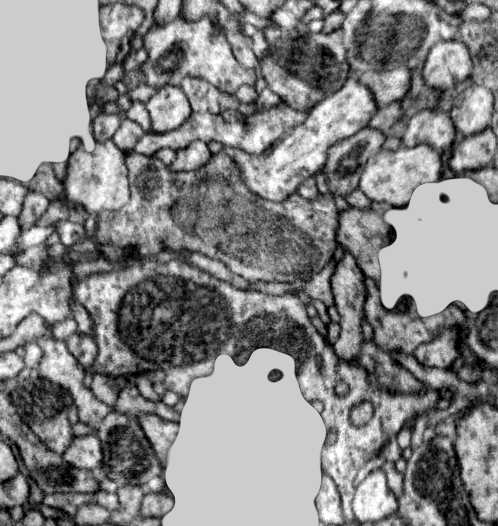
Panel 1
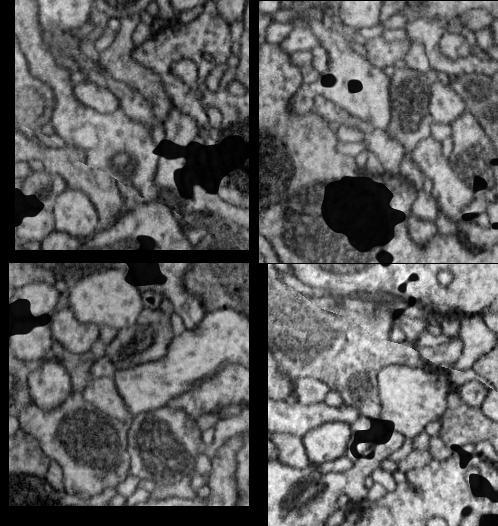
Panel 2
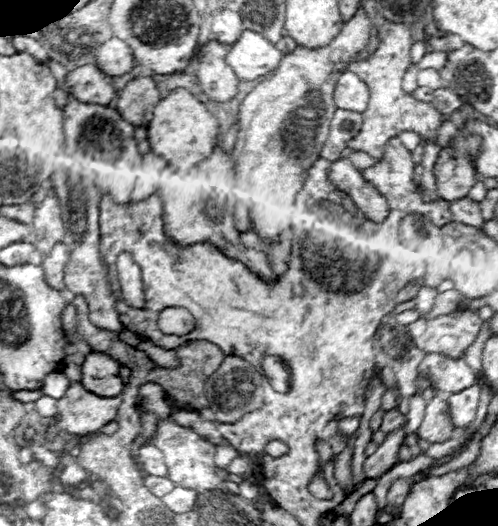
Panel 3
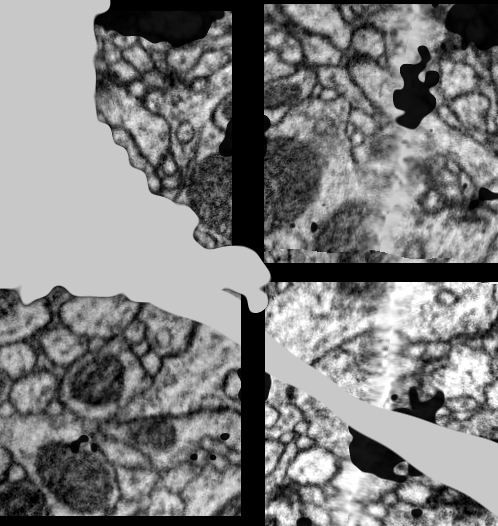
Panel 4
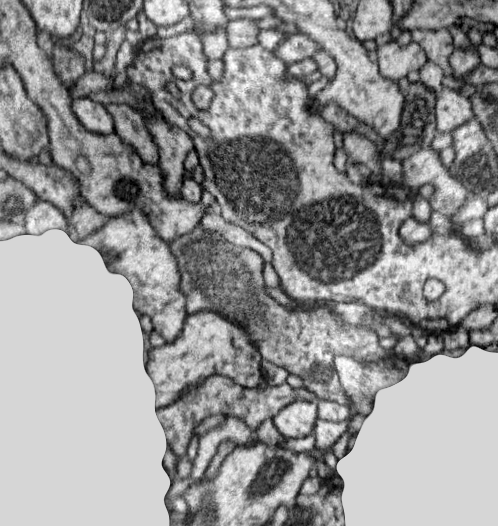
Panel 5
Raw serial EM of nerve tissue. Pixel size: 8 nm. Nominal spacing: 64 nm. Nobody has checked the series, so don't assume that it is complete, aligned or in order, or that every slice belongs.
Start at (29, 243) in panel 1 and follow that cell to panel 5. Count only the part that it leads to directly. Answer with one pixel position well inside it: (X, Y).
(407, 348)

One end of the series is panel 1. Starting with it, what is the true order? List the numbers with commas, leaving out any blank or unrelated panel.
1, 2, 5, 4, 3

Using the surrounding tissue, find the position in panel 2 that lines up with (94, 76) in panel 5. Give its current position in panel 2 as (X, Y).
(104, 59)

